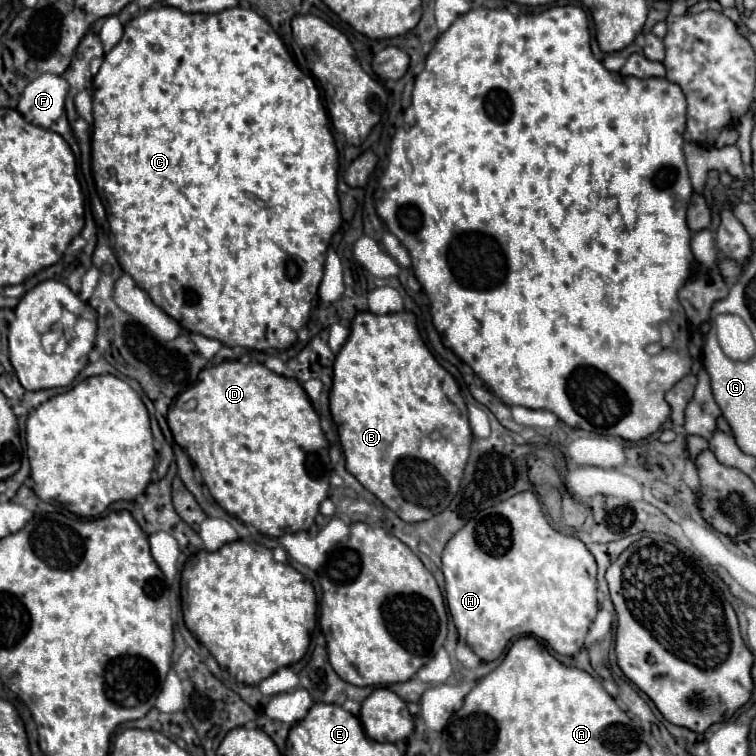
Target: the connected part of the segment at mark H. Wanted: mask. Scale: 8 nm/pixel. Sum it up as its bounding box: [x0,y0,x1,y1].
[443,492,597,662]

